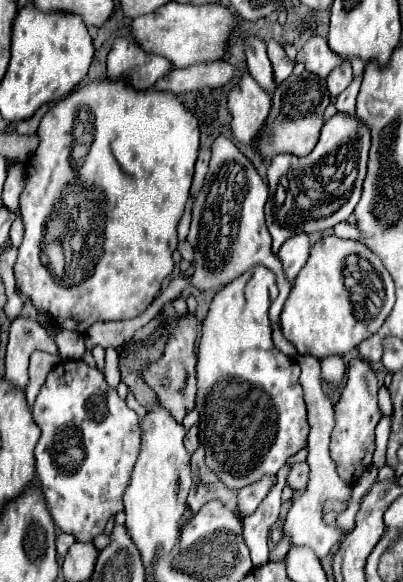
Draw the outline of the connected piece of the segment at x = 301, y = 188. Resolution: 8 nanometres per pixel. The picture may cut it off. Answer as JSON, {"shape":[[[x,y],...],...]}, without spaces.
{"shape":[[[334,114],[328,122],[324,122],[320,140],[312,154],[304,158],[292,154],[280,154],[272,158],[268,168],[270,198],[266,202],[266,224],[272,236],[274,252],[278,252],[280,246],[294,234],[310,234],[334,228],[352,214],[360,200],[368,150],[370,130],[354,116],[350,118],[344,114]]]}

